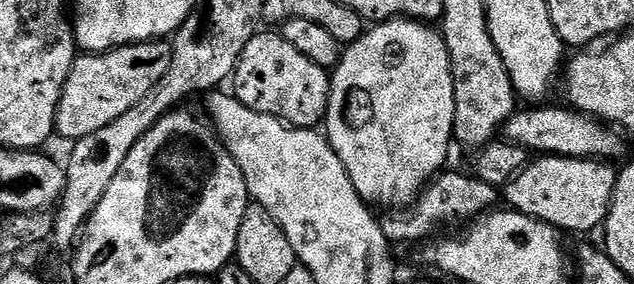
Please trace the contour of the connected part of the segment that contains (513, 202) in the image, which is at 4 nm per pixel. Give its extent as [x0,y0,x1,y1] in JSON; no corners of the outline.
[506,155,617,233]

